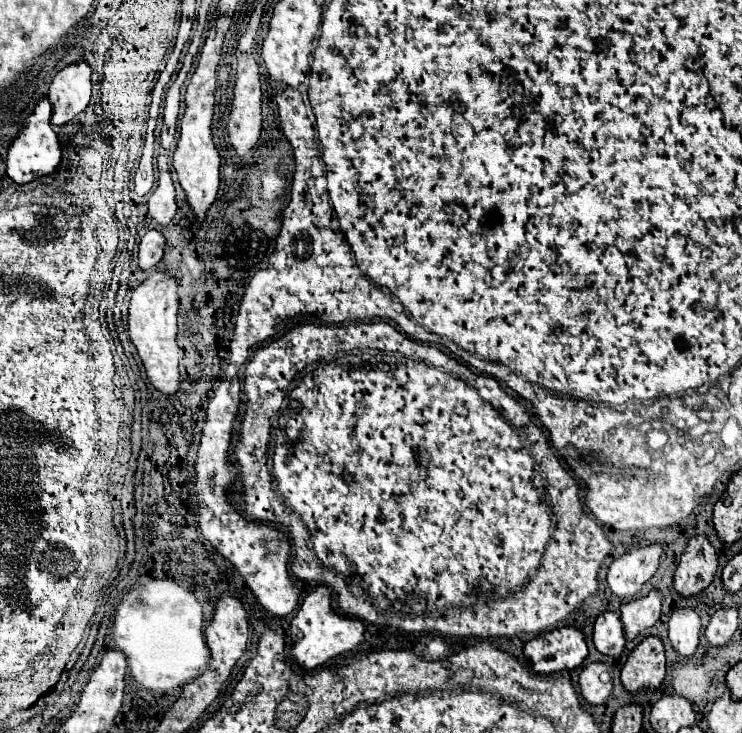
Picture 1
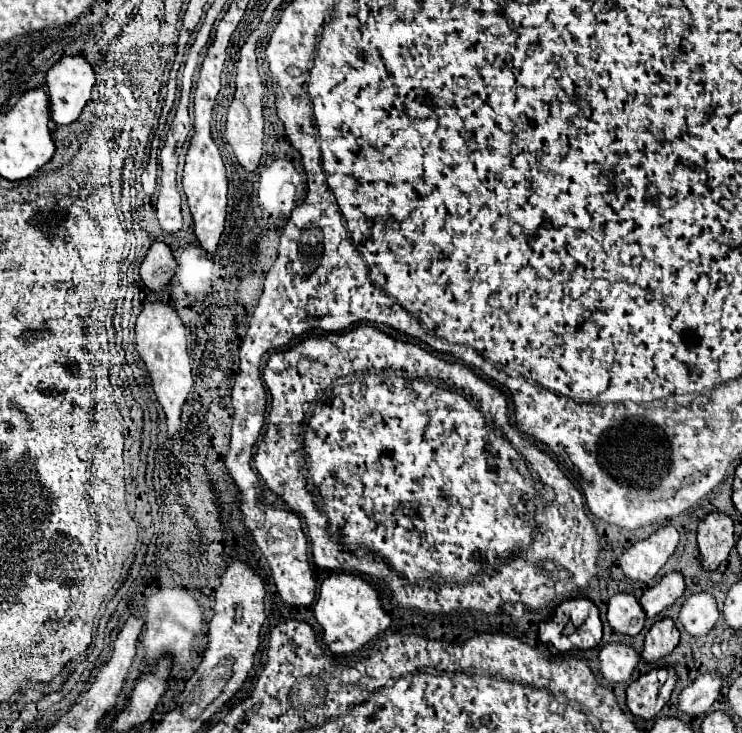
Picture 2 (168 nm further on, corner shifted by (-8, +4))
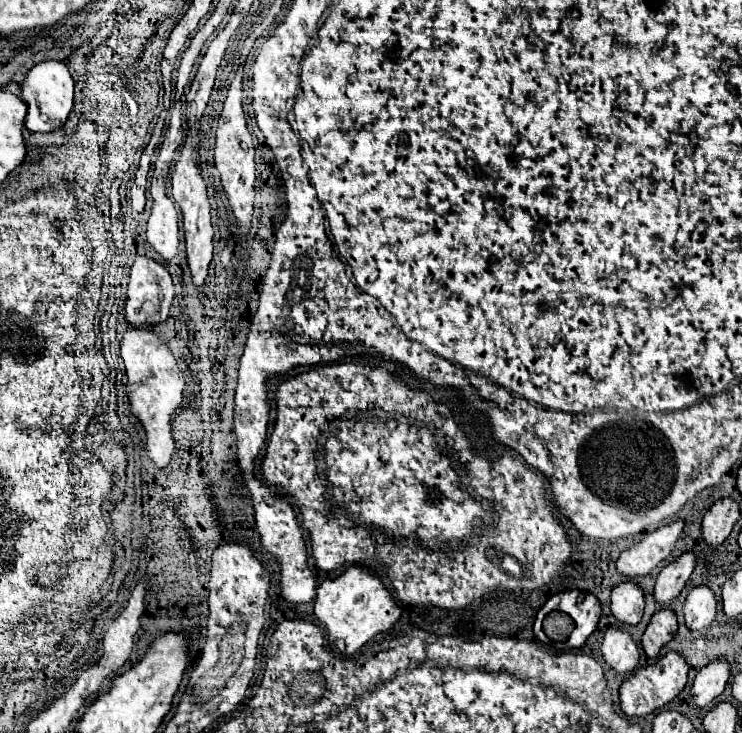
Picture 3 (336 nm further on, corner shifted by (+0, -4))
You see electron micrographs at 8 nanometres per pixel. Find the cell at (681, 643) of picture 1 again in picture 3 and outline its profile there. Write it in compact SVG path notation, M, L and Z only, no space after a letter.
M699 585L687 595L687 601L683 605L685 625L693 631L707 629L715 617L715 611L717 611L715 593L709 587Z

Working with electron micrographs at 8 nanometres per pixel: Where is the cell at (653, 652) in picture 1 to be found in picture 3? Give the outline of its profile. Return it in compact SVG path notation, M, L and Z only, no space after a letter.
M671 609L655 611L643 633L643 639L641 639L647 657L655 659L659 655L661 647L665 643L669 643L675 633L677 633L677 615Z

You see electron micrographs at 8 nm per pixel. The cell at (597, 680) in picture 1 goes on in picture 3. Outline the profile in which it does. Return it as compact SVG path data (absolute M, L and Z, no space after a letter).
M609 627L603 635L601 655L617 673L631 673L639 663L639 647L627 631Z

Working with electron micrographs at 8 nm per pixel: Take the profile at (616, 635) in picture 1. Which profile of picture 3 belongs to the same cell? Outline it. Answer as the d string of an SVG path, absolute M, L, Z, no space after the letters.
M625 581L615 585L615 589L611 591L611 613L615 619L627 625L637 625L641 621L643 607L645 593L637 583Z

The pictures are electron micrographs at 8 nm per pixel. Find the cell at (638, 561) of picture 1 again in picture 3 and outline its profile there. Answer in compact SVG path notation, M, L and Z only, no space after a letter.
M683 519L663 525L657 531L645 535L639 543L629 547L627 551L623 551L621 557L617 559L619 573L629 579L647 575L653 567L657 567L663 559L669 557L669 553L675 547L675 541L683 531L683 525L685 525Z

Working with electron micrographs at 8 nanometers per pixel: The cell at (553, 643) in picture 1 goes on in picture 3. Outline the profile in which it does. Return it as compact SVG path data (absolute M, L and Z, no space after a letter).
M563 591L563 593L555 593L547 599L547 603L539 609L537 613L537 621L535 621L535 635L549 643L547 637L543 635L541 629L541 621L551 613L551 611L563 611L567 613L573 621L575 621L575 631L569 635L569 639L565 643L553 643L553 647L557 649L577 649L581 647L587 637L595 631L597 621L601 617L601 603L593 593L587 591Z

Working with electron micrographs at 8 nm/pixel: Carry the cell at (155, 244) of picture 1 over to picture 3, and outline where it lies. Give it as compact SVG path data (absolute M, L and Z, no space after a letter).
M137 257L129 271L129 283L127 283L127 301L125 301L127 327L131 329L163 323L169 317L171 301L173 301L173 281L169 271L147 257Z

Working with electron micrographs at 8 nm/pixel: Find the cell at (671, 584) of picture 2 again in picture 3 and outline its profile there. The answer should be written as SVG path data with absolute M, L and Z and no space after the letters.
M685 551L681 557L665 565L657 577L655 585L655 599L657 601L671 601L679 597L681 589L685 587L687 579L691 577L693 569L697 565L697 557L691 551Z

